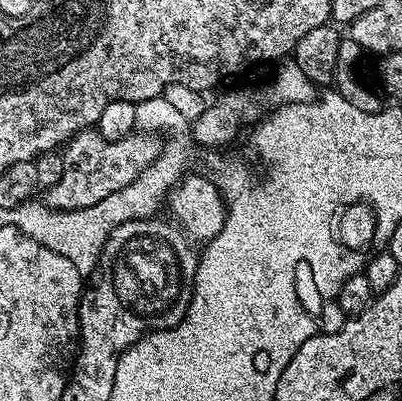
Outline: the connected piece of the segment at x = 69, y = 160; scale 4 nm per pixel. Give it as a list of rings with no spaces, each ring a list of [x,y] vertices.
[[[95,129],[77,132],[62,148],[64,172],[57,185],[46,188],[47,206],[54,211],[76,211],[103,201],[117,189],[125,189],[158,157],[161,143],[155,139],[151,133],[134,133],[123,140],[109,141]]]

